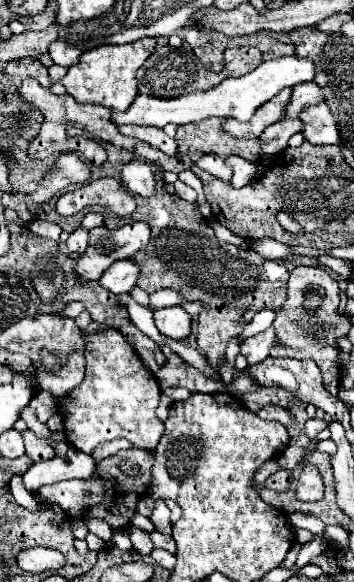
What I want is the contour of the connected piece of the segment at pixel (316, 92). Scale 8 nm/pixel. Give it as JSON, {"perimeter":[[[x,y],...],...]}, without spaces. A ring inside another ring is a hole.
{"perimeter":[[[314,81],[300,83],[298,87],[292,89],[292,97],[290,97],[288,105],[284,107],[284,117],[294,119],[294,117],[298,117],[298,111],[302,111],[304,105],[320,103],[320,101],[322,101],[322,89]]]}

